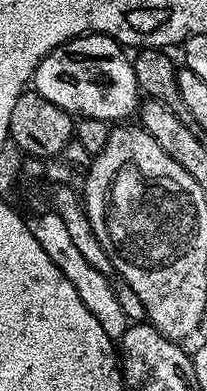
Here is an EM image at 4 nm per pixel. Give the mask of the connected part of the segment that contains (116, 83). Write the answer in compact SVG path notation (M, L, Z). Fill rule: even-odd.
M84 34L58 45L35 68L32 77L34 90L77 117L99 118L119 123L136 114L141 103L135 66L125 55L126 50L112 37L103 34Z

